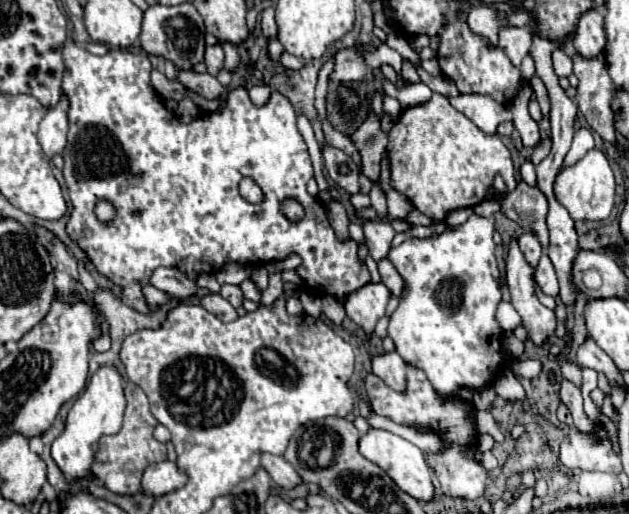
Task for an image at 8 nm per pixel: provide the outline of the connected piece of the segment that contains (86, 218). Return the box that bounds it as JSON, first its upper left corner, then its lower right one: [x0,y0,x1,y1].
[62,40,372,314]

